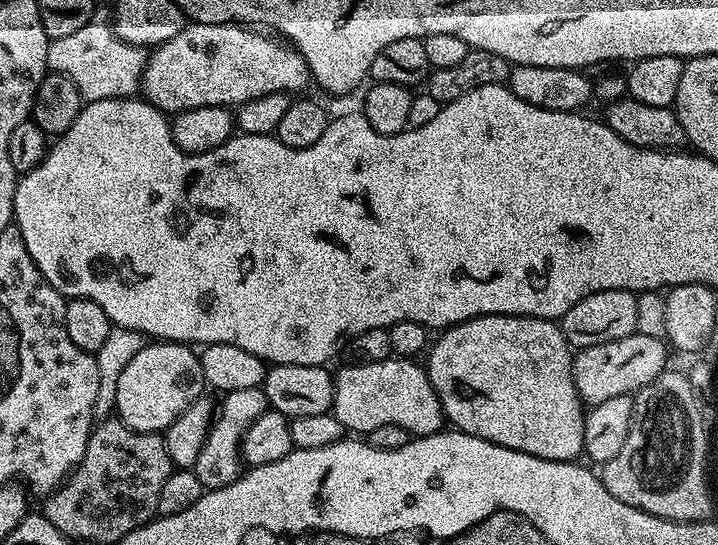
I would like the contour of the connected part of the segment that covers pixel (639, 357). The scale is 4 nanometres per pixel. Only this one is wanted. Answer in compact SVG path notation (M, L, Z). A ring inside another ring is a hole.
M638 331L626 338L581 348L572 357L576 392L588 406L606 402L606 398L632 396L666 371L669 367L668 352L669 345L661 337L647 336Z

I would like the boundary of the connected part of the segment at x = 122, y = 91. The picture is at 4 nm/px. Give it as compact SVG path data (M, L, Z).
M93 18L86 26L82 26L82 30L77 30L66 38L58 38L49 43L48 71L57 72L70 78L70 82L74 82L74 86L78 86L81 101L119 100L135 97L141 91L140 80L144 76L148 57L149 53L139 44L132 44L129 40L123 40L111 23L103 24L100 18Z

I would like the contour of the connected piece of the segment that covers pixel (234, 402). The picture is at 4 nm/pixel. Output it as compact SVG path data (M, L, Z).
M263 387L250 390L230 390L223 393L221 402L215 409L212 417L212 425L206 434L206 442L202 446L202 454L198 454L198 462L194 469L198 482L202 482L205 490L230 486L242 475L242 457L240 443L246 434L246 430L263 412L269 411L268 399Z

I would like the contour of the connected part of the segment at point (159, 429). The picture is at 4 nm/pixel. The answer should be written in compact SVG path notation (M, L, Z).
M148 342L122 370L116 387L115 415L139 432L163 433L205 391L199 355L187 344Z

